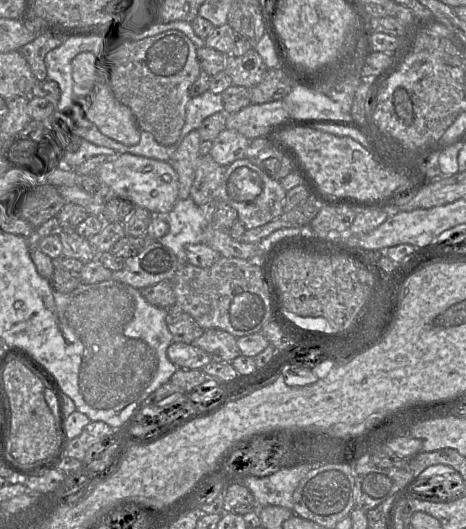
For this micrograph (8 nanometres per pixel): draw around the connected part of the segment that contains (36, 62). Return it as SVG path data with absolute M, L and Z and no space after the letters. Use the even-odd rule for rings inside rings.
M38 34L33 41L19 49L37 81L47 80L45 56L49 51L59 47L63 41L64 39L49 34Z

